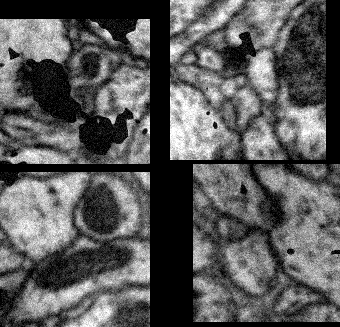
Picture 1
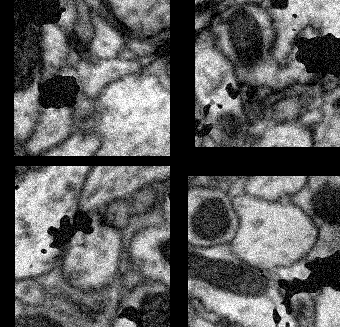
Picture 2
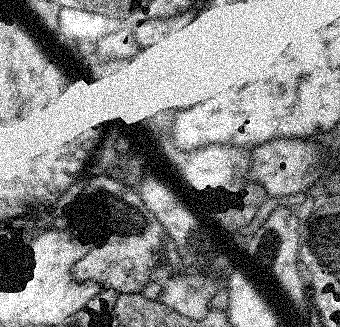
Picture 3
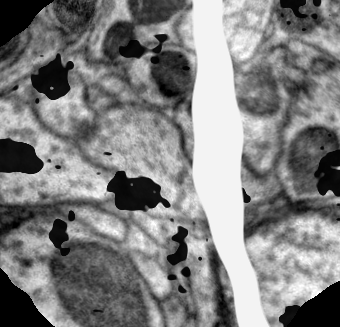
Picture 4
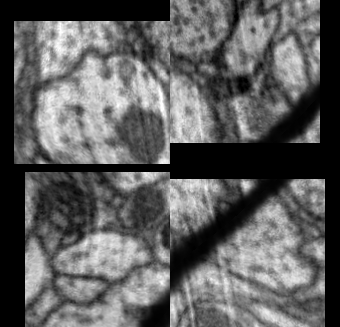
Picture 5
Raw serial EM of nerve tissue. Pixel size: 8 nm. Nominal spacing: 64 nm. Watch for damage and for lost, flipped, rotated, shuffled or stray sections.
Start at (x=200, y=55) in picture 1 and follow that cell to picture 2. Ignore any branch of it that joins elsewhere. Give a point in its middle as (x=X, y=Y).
(x=107, y=39)

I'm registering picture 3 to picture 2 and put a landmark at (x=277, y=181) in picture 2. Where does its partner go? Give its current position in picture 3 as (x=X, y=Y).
(x=203, y=290)

